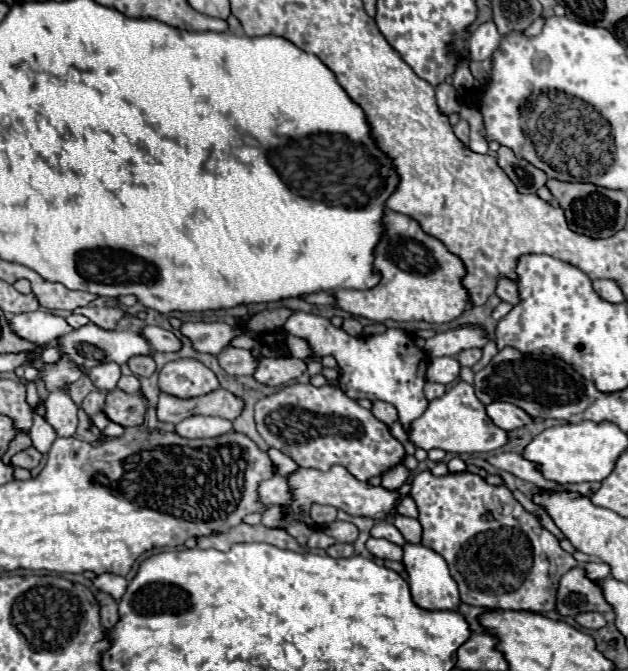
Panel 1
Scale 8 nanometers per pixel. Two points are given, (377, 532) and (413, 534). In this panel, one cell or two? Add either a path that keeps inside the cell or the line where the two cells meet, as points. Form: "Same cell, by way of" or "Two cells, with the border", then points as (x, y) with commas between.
Two cells, with the border (391, 520), (393, 521), (393, 524), (399, 529), (399, 532), (401, 532), (403, 538), (405, 538), (405, 540), (408, 543)

